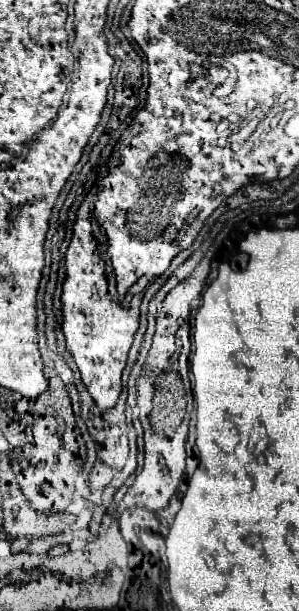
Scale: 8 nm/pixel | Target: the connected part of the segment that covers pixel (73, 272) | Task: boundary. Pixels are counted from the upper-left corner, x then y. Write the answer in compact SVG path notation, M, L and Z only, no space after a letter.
M77 211L73 225L73 239L67 249L67 279L63 283L63 335L67 349L79 367L81 379L87 385L91 397L99 409L109 409L117 403L121 393L121 373L127 365L127 355L133 343L133 335L139 329L139 309L125 307L109 293L105 281L105 263L95 247L95 235L91 235L91 211Z

